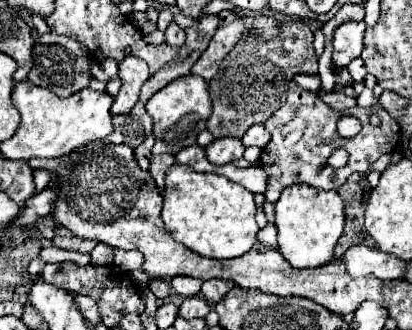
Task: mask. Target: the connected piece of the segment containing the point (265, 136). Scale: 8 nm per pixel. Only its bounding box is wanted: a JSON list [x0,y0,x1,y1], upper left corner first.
[243,125,271,147]

